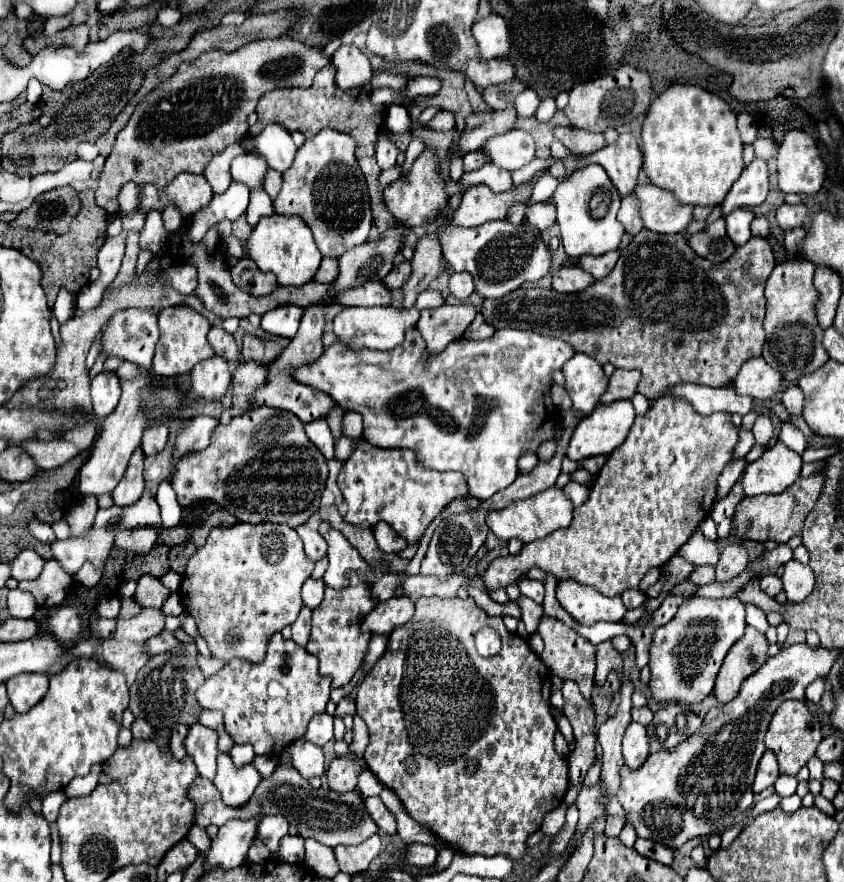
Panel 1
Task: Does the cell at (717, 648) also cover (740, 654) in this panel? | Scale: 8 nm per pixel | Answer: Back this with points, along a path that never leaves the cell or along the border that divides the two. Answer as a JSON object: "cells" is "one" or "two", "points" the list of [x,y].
{"cells":"two","points":[[712,694],[717,675],[727,653],[743,636],[748,626]]}

